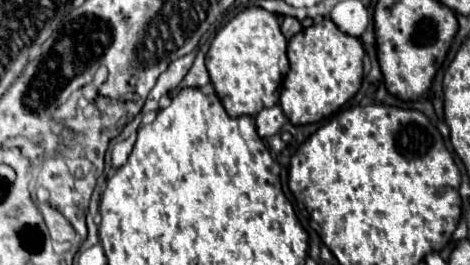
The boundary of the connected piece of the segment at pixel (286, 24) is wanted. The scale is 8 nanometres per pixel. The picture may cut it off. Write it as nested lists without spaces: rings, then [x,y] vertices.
[[[287,16],[287,18],[283,18],[283,22],[281,22],[281,30],[283,30],[285,38],[287,38],[287,40],[291,40],[297,32],[301,32],[301,30],[303,30],[303,26],[301,26],[301,22],[299,22],[297,18]]]

